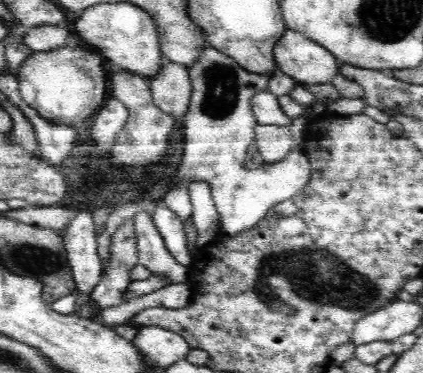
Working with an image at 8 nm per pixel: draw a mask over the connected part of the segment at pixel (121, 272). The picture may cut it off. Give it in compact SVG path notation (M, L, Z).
M125 220L112 234L112 242L110 243L110 258L104 263L104 270L101 279L95 287L95 291L91 293L90 299L97 306L97 313L91 315L89 319L101 322L100 311L108 307L115 307L122 303L128 302L127 294L124 292L129 289L132 280L129 278L129 271L139 263L139 250L137 250L136 229L134 228L134 220Z

